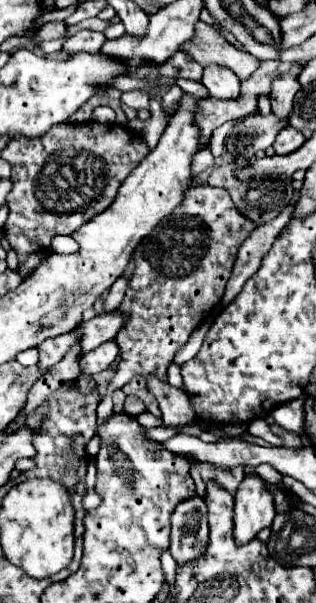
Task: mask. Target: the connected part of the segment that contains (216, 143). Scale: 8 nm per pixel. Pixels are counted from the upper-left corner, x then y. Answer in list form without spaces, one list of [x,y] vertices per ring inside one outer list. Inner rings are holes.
[[[236,121],[227,122],[214,130],[211,137],[211,152],[215,158],[225,151],[225,139],[230,136],[235,124]]]

